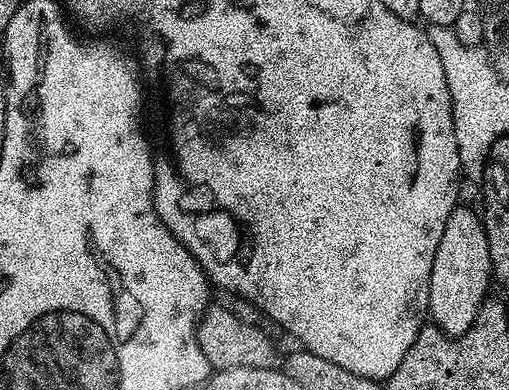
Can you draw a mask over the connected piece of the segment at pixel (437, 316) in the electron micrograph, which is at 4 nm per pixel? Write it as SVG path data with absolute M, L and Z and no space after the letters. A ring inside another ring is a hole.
M460 204L449 216L445 224L445 232L441 232L441 244L437 244L437 256L433 256L433 272L429 280L429 300L427 301L427 314L430 321L438 326L447 337L459 338L465 332L469 332L469 328L474 324L477 312L483 307L488 297L487 289L490 286L493 286L493 275L483 219L476 211L474 214L466 204Z

